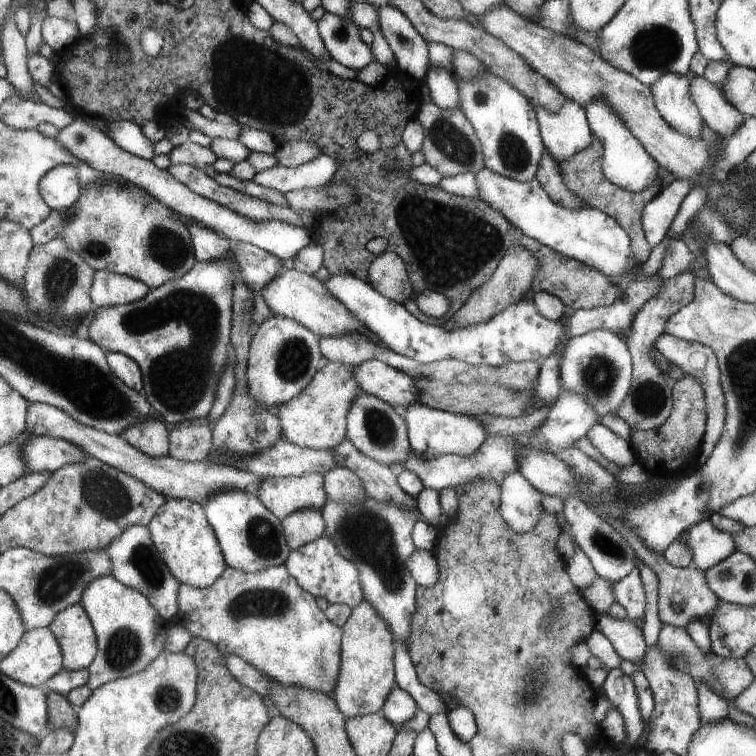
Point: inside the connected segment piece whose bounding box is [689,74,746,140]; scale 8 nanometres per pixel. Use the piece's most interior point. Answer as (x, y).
(723, 117)

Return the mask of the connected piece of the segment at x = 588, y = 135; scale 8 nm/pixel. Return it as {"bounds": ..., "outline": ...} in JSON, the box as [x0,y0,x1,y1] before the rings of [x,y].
{"bounds":[532,100,594,163],"outline":[[[567,100],[556,113],[532,102],[538,118],[538,129],[547,151],[562,163],[588,148],[594,138],[584,107]]]}

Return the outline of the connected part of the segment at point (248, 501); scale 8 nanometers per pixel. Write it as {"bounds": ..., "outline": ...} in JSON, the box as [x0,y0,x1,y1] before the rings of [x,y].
{"bounds":[202,489,291,573],"outline":[[[228,489],[209,496],[202,506],[216,531],[228,567],[255,573],[285,564],[291,551],[283,522],[257,496],[248,491]]]}

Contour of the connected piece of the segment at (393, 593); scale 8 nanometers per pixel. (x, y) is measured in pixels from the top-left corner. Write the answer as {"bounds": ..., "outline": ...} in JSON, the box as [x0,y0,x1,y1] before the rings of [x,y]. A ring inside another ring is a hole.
{"bounds":[321,497,421,644],"outline":[[[364,497],[361,502],[333,501],[327,498],[326,504],[321,508],[325,519],[325,533],[337,543],[341,551],[350,562],[357,565],[361,573],[361,585],[364,587],[364,598],[373,603],[383,619],[388,623],[400,641],[407,644],[407,638],[412,633],[413,614],[417,610],[417,581],[409,570],[408,560],[413,556],[416,546],[413,543],[413,529],[421,513],[416,510],[402,509],[397,504],[380,502],[374,497]]]}

